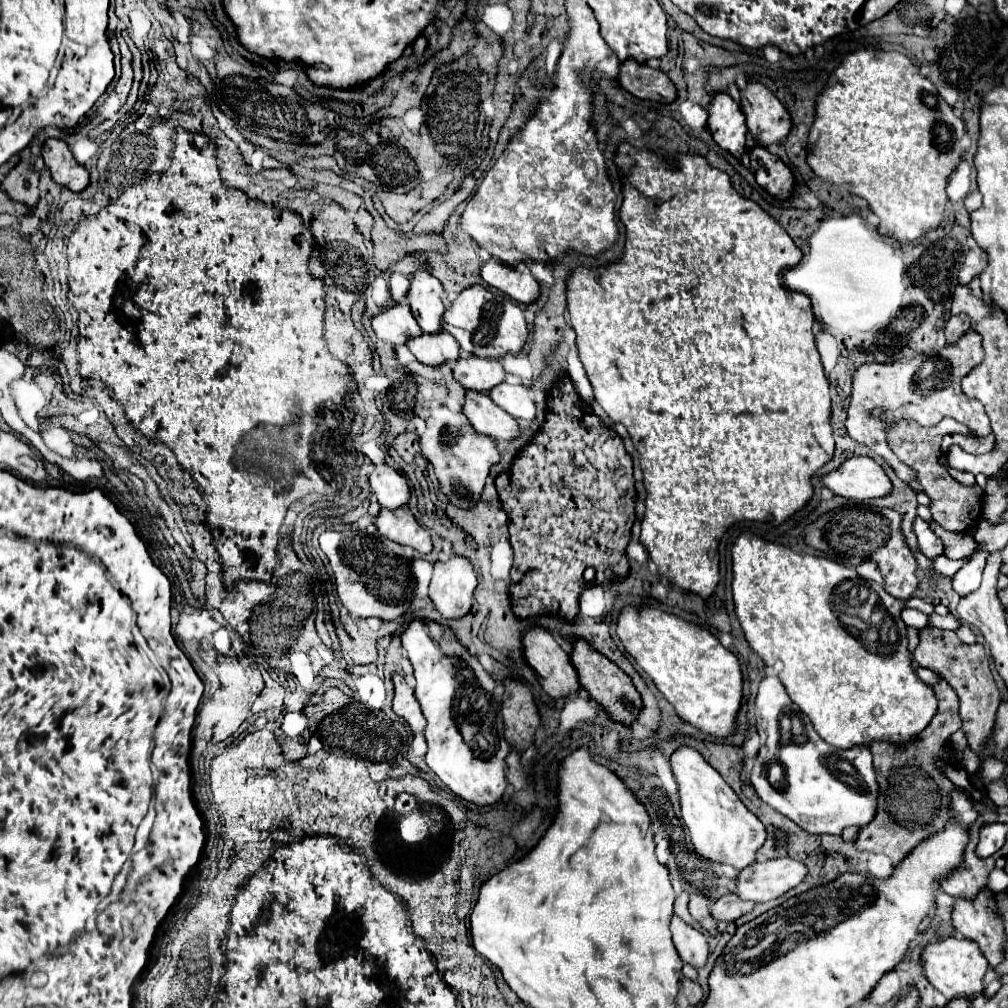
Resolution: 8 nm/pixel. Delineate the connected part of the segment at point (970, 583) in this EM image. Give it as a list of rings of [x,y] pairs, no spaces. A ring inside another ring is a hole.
[[[985,550],[973,552],[969,556],[967,564],[963,564],[963,568],[953,576],[953,588],[959,596],[967,596],[979,588],[987,556],[989,556],[989,552],[985,552]]]

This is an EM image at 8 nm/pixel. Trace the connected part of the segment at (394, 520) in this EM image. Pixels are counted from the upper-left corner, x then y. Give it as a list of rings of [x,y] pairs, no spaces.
[[[405,508],[399,510],[381,510],[377,516],[377,530],[403,546],[411,546],[421,554],[431,552],[431,534],[409,514]]]

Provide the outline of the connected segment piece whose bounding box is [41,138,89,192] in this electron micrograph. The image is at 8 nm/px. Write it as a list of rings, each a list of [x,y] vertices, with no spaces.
[[[49,138],[43,144],[43,160],[51,170],[51,176],[57,184],[73,190],[73,192],[81,192],[87,188],[89,184],[89,172],[85,166],[81,166],[75,156],[71,154],[69,146],[63,140],[57,138]]]

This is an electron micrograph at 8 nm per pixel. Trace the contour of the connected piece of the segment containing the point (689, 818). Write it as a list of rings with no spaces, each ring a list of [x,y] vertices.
[[[681,746],[671,756],[671,766],[679,784],[681,812],[689,828],[695,854],[719,864],[729,864],[737,870],[751,866],[755,862],[757,850],[767,838],[763,822],[757,820],[755,814],[745,808],[733,788],[719,776],[715,768],[705,762],[705,758],[697,750]]]

